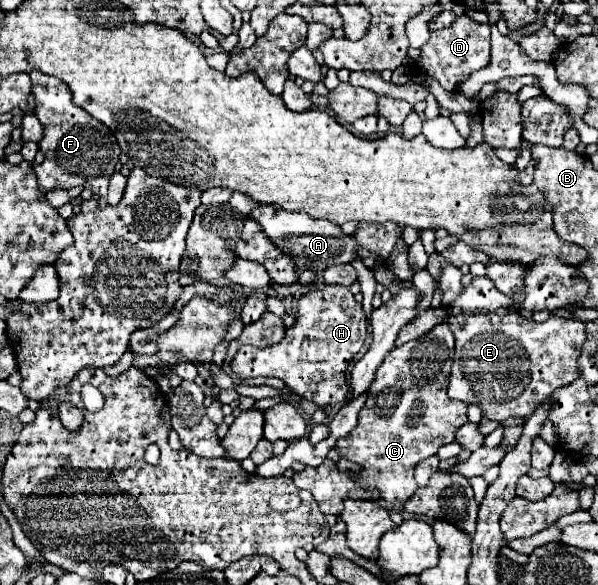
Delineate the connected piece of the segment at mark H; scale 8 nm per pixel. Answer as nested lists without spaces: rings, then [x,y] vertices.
[[[326,286],[308,292],[298,302],[298,320],[286,330],[282,342],[263,349],[242,346],[232,361],[232,371],[240,378],[269,376],[280,378],[286,386],[316,402],[318,406],[342,404],[348,398],[346,368],[348,362],[360,352],[368,336],[368,320],[346,286]]]

